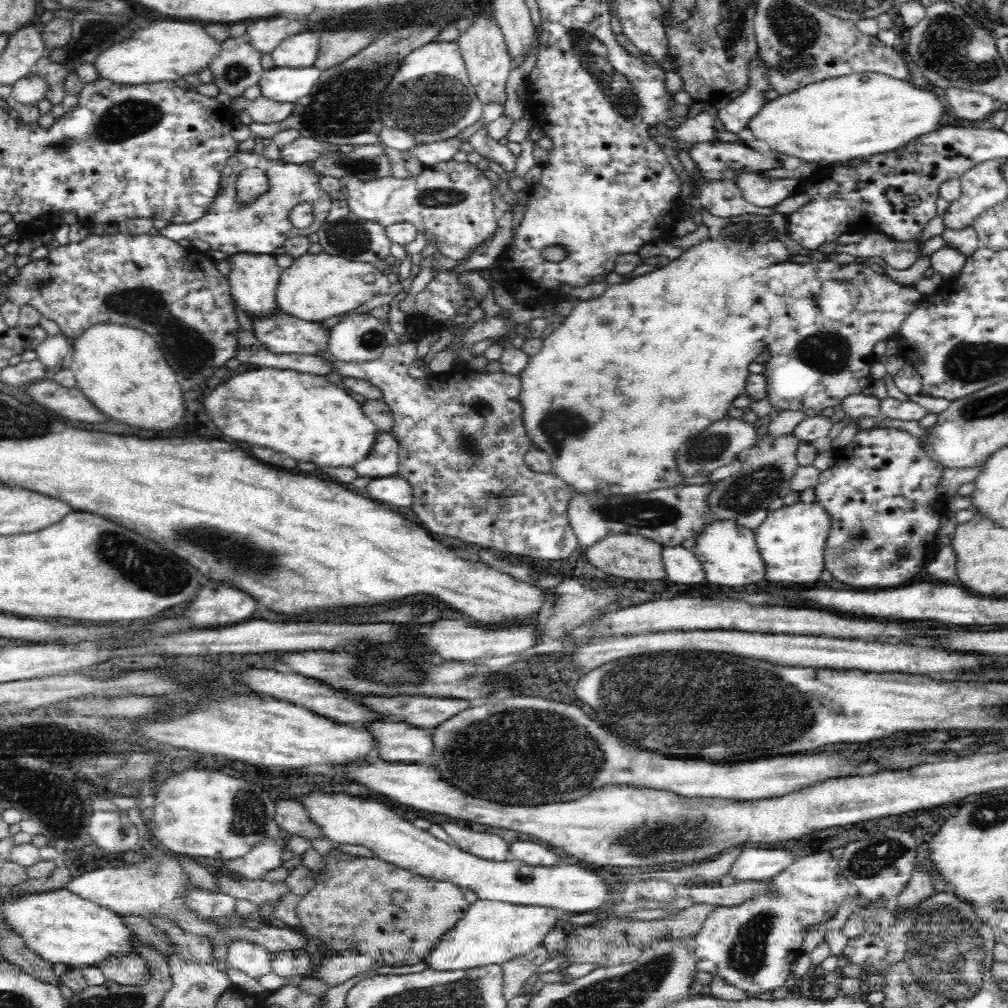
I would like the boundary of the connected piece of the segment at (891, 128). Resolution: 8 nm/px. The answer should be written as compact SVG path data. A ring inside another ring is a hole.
M861 72L822 80L788 95L779 95L775 100L765 100L746 128L756 140L766 142L772 154L776 150L786 156L798 156L806 162L846 163L903 148L910 140L936 130L944 112L946 108L934 92L920 90L911 81L895 80L884 73Z

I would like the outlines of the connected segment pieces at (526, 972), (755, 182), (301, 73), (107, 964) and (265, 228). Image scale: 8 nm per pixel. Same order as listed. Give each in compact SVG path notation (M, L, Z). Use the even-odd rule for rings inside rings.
M543 940L541 943L534 948L534 950L524 952L524 954L520 954L520 956L516 956L512 958L512 960L508 960L501 964L501 969L503 973L503 995L506 998L506 1001L511 1000L515 996L522 994L523 984L531 975L535 975L538 966L540 966L543 962L549 959L550 951L544 947Z
M749 172L740 173L735 180L743 197L758 206L758 208L770 208L784 198L794 193L798 188L799 180L796 178L786 178L786 180L764 181L760 173Z
M272 67L262 72L257 85L266 99L293 103L307 96L320 76L320 70L314 67Z
M134 952L108 956L107 960L96 964L105 981L113 981L120 985L143 985L149 976L146 961Z
M240 152L235 156L232 156L228 160L228 166L224 167L222 173L222 180L220 181L220 190L214 199L214 202L210 205L210 208L206 211L206 214L190 224L170 224L168 223L164 228L161 228L158 234L168 237L170 240L194 240L199 238L202 242L208 244L208 248L212 250L220 250L224 254L233 255L236 253L248 253L252 255L274 255L274 250L280 248L292 236L298 234L305 234L308 236L312 232L316 232L320 225L324 222L324 218L328 216L328 210L330 210L330 204L332 197L326 191L322 190L320 182L320 175L314 172L310 166L305 164L286 164L278 160L268 160L260 154L254 154L253 152ZM246 167L256 167L262 170L262 173L266 175L266 181L268 181L268 190L264 194L260 194L258 198L250 200L248 204L243 204L237 199L237 184L239 174ZM310 203L310 213L312 213L312 222L306 226L306 228L296 228L292 222L290 222L289 216L291 210L299 204Z

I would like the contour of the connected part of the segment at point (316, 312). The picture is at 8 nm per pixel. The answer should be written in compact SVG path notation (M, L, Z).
M322 251L306 253L293 260L288 268L281 269L275 290L276 306L290 316L306 321L322 322L332 316L348 314L376 296L390 295L387 275L364 261L351 261L346 257L332 256Z

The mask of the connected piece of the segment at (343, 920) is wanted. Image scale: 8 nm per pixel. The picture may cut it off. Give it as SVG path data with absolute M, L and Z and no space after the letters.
M338 848L321 855L323 870L312 870L314 886L300 897L295 908L305 936L320 938L336 953L356 952L372 957L378 966L410 966L422 963L424 956L436 947L444 932L466 914L469 903L461 887L416 875L382 859L370 859L344 853Z

